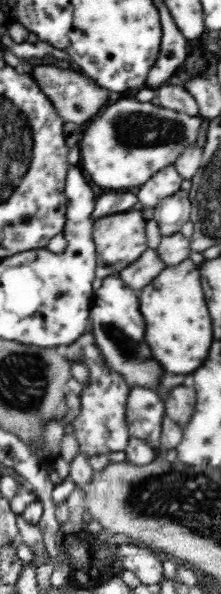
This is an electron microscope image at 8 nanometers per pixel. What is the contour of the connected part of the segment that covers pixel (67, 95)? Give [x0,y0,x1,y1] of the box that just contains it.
[30,64,115,128]

